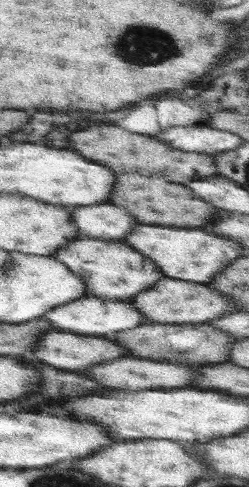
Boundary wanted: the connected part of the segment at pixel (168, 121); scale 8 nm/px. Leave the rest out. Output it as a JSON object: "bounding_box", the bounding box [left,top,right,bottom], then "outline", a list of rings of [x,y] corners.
{"bounding_box":[154,98,210,129],"outline":[[[160,98],[154,106],[162,129],[205,124],[210,116],[207,111],[198,112],[178,98]]]}

